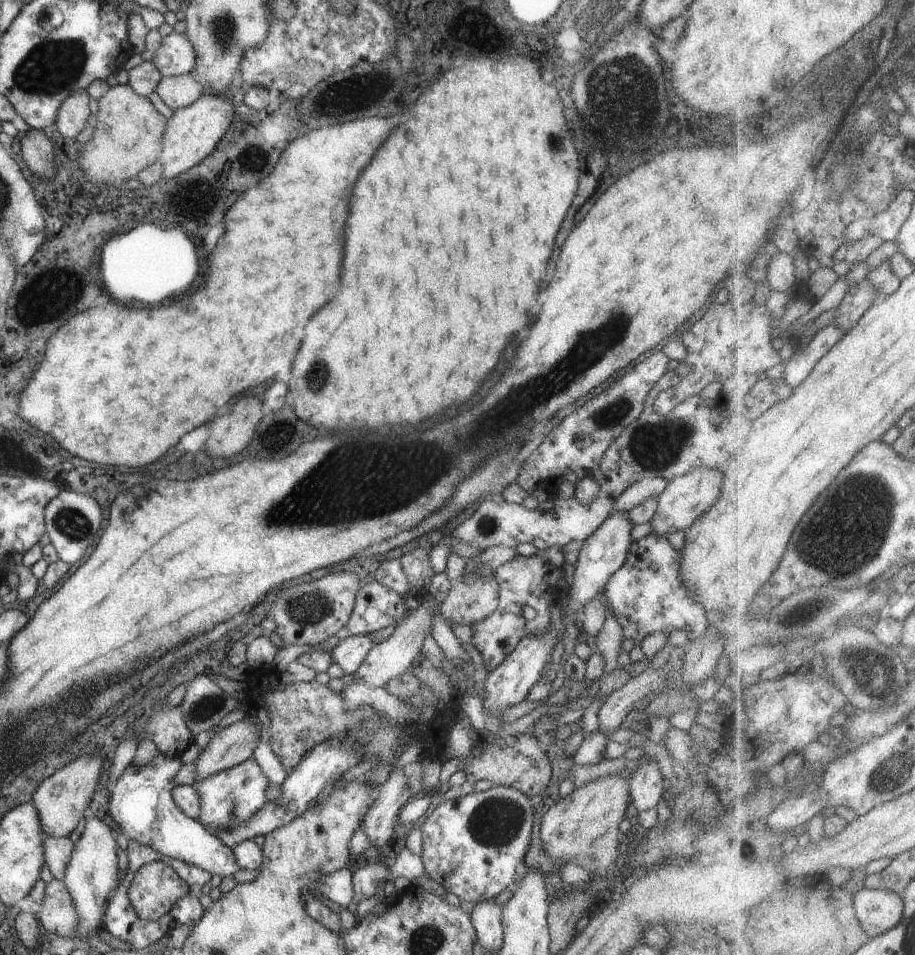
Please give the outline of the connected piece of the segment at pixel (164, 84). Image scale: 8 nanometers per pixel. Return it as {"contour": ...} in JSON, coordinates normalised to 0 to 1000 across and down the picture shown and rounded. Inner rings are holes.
{"contour":[[[208,76],[181,80],[169,94],[180,111],[188,116],[203,113],[215,107],[223,96],[223,89]]]}

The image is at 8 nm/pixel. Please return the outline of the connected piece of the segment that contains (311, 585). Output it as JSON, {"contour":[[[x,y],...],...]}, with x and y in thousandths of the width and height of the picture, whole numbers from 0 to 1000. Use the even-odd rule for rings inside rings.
{"contour":[[[366,595],[358,603],[352,603],[350,607],[336,606],[333,610],[303,617],[294,641],[295,647],[302,651],[301,663],[310,670],[310,674],[314,676],[339,675],[348,677],[348,674],[363,668],[376,655],[379,655],[388,635],[391,618],[393,618],[393,605],[391,601],[379,599],[376,595]]]}

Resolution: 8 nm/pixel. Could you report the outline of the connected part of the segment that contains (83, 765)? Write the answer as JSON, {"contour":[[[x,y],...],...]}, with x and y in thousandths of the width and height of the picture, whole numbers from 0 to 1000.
{"contour":[[[98,790],[66,804],[42,823],[35,842],[42,850],[48,873],[57,877],[78,875],[87,859],[92,858],[92,850],[101,840],[111,808],[114,808],[114,794],[109,790]]]}

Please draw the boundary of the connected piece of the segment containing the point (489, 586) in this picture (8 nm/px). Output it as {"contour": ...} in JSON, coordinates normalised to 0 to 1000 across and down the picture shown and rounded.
{"contour":[[[518,601],[499,605],[485,630],[481,642],[494,655],[496,652],[514,657],[527,651],[544,637],[545,613],[538,607],[522,607]]]}

